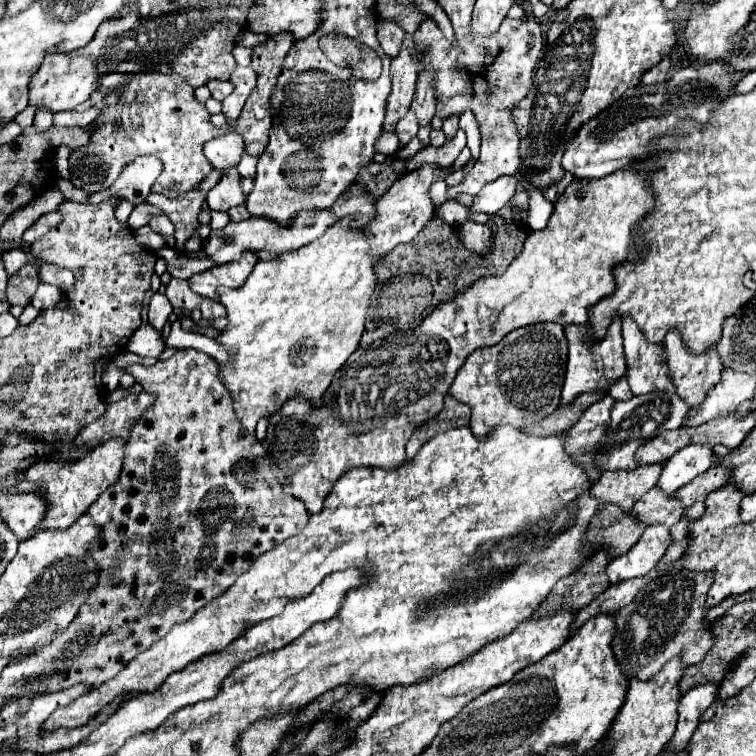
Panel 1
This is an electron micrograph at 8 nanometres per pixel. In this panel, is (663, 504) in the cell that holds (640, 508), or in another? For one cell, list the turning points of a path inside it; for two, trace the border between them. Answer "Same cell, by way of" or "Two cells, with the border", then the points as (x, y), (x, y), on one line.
Same cell, by way of (651, 506)

